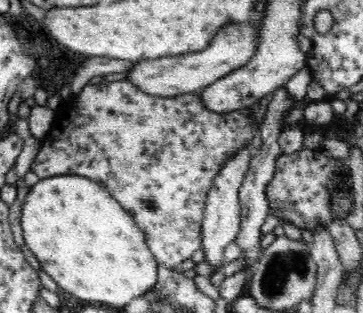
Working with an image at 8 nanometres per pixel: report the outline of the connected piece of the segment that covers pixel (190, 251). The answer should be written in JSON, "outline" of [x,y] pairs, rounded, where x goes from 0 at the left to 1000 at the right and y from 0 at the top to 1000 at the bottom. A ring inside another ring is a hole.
{"outline":[[[355,259],[242,268],[218,307],[193,313],[190,339],[152,358],[143,412],[113,450],[83,543],[113,572],[218,559],[284,591],[372,700],[435,843],[493,859],[504,831],[554,799],[554,703],[590,569],[647,482],[686,463],[711,425],[683,361],[576,355],[545,294],[482,310],[416,307]]]}

